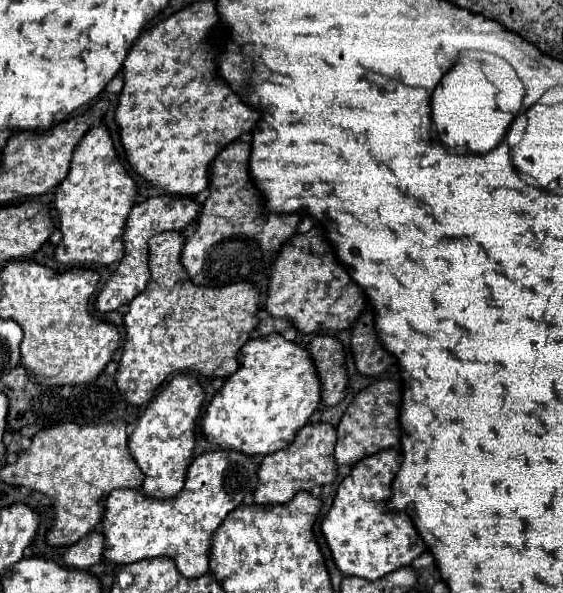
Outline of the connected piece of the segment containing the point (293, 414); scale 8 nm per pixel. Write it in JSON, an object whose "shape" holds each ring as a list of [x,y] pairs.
{"shape":[[[269,334],[249,340],[239,352],[239,364],[239,370],[225,380],[223,388],[207,406],[205,418],[201,420],[205,438],[221,448],[233,448],[251,456],[267,456],[287,448],[295,440],[297,432],[309,424],[313,412],[321,406],[321,382],[309,352],[295,342],[285,340],[281,334]]]}

